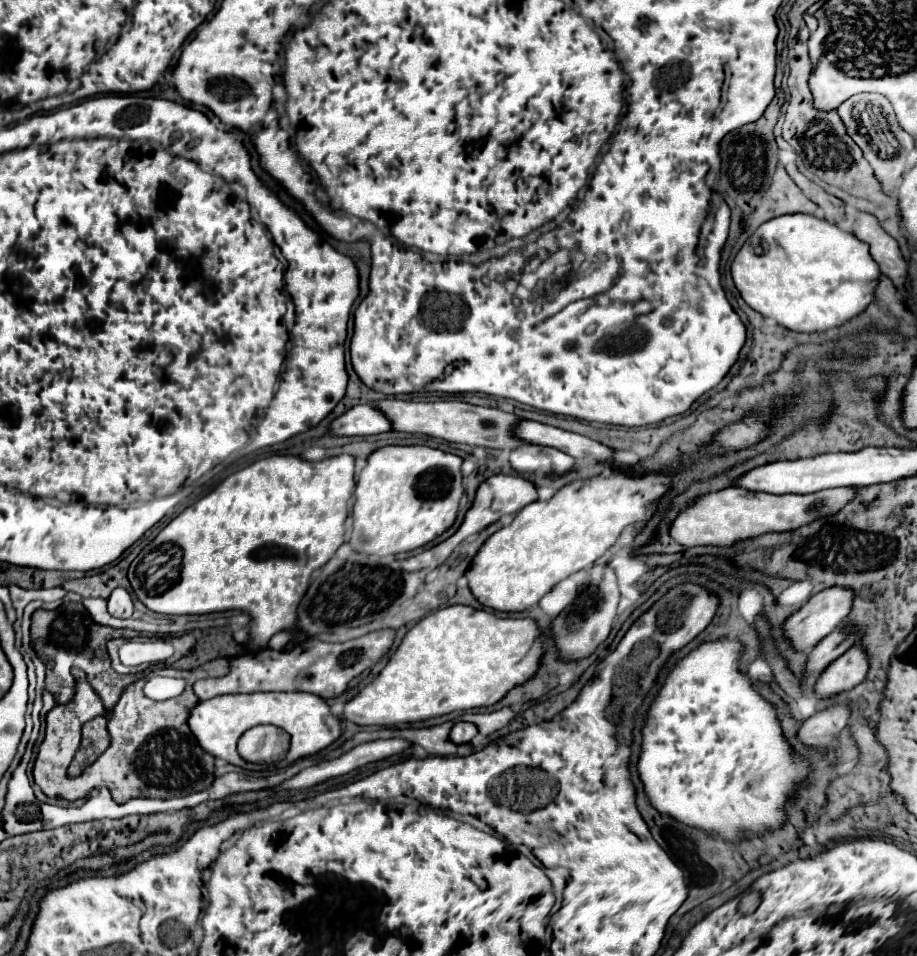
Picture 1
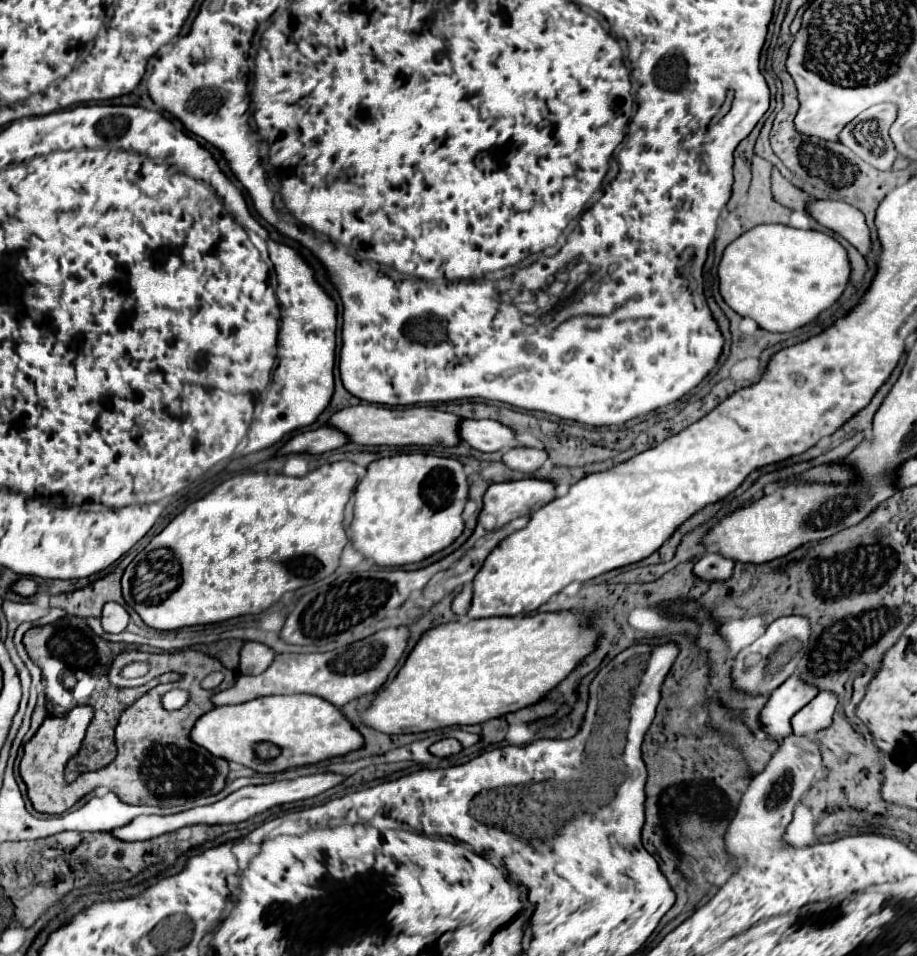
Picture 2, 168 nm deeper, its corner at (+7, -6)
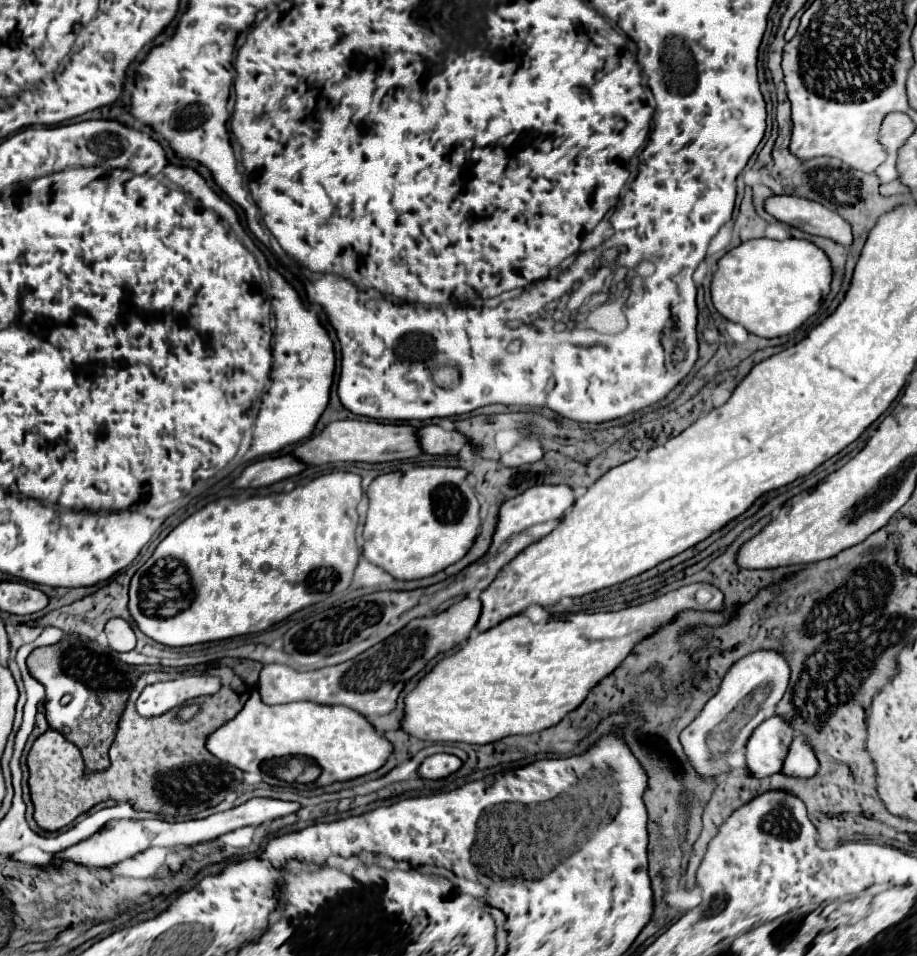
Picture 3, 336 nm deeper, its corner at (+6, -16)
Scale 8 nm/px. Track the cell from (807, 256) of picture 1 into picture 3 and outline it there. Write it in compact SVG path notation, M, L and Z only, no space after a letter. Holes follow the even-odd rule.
M758 238L742 242L732 248L718 260L718 270L712 278L712 302L716 310L730 322L742 324L750 334L762 338L778 338L800 328L812 314L818 312L822 300L830 294L832 284L832 264L822 248L808 240L788 238L788 240L772 240Z

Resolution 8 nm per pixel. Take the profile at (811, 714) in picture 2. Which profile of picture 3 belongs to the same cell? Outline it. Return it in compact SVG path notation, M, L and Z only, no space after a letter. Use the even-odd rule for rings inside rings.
M796 736L794 742L790 744L790 752L784 760L782 772L808 778L814 776L816 770L818 770L818 758L814 754L814 746L810 744L808 736Z

